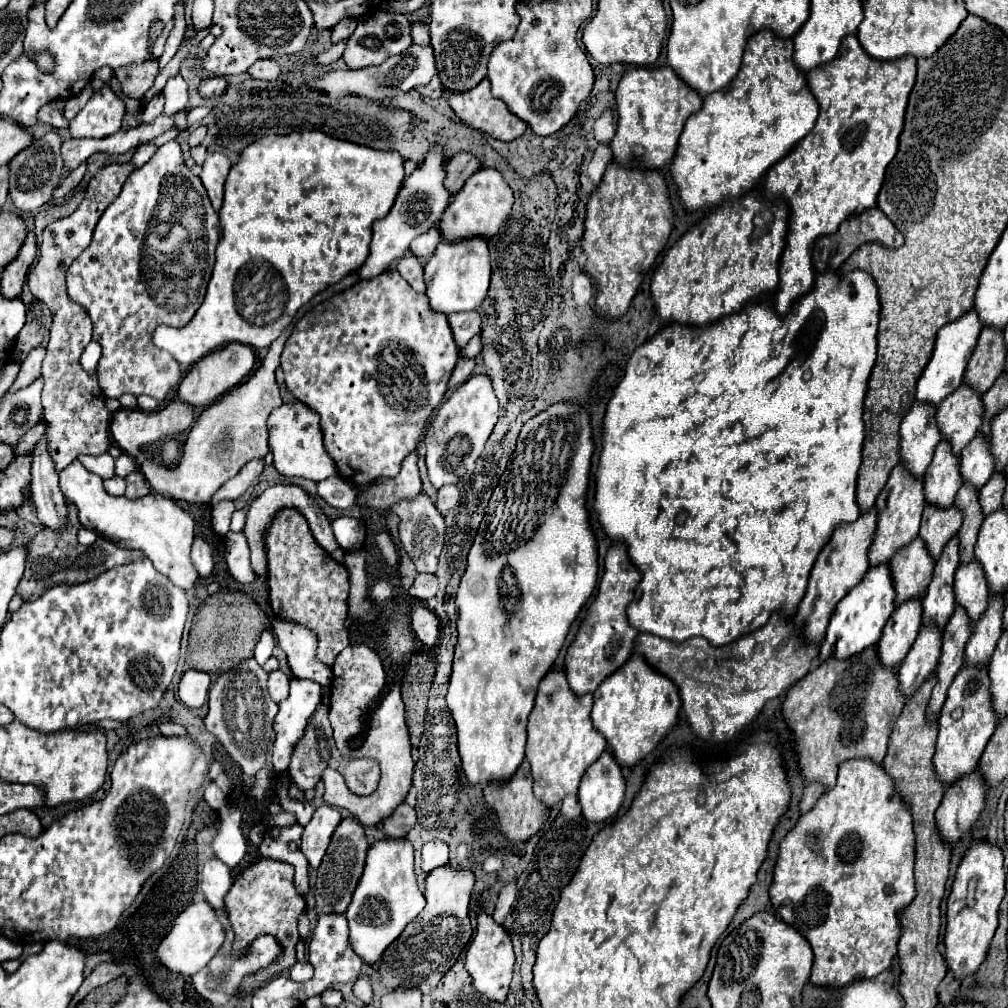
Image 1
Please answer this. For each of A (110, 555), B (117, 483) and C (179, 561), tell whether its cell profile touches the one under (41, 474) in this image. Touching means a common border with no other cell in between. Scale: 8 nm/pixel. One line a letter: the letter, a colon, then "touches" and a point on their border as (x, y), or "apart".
A: touches (56, 529)
B: apart
C: touches (59, 487)

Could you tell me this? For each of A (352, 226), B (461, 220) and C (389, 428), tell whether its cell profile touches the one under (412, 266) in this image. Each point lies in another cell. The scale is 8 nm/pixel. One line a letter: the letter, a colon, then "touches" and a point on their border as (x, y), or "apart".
A: apart
B: apart
C: touches (407, 281)

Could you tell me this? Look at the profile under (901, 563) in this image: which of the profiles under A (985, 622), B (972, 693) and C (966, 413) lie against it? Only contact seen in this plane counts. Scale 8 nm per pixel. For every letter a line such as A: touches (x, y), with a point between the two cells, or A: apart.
A: apart
B: apart
C: apart

